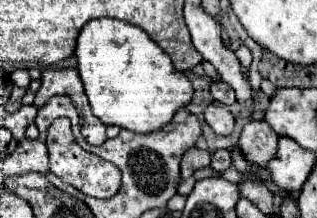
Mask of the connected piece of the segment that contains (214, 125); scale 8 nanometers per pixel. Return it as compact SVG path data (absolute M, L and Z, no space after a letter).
M213 103L205 109L203 113L207 125L217 133L217 135L231 135L233 133L233 125L235 125L235 117L231 115L229 107Z

